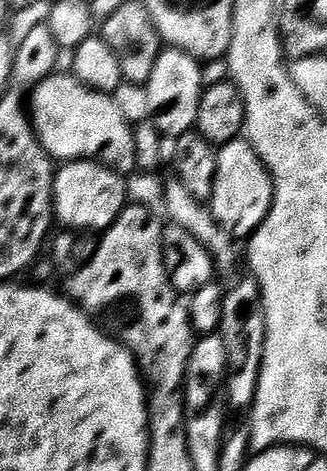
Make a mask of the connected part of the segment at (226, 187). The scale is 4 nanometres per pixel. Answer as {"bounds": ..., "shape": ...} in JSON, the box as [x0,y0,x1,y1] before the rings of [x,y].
{"bounds":[211,137,273,240],"shape":[[[244,137],[220,144],[216,148],[216,157],[211,210],[219,225],[223,225],[223,229],[227,229],[227,233],[233,236],[234,240],[248,240],[249,236],[259,229],[259,225],[263,225],[271,209],[273,179],[263,165],[259,153],[255,153],[252,142]]]}

